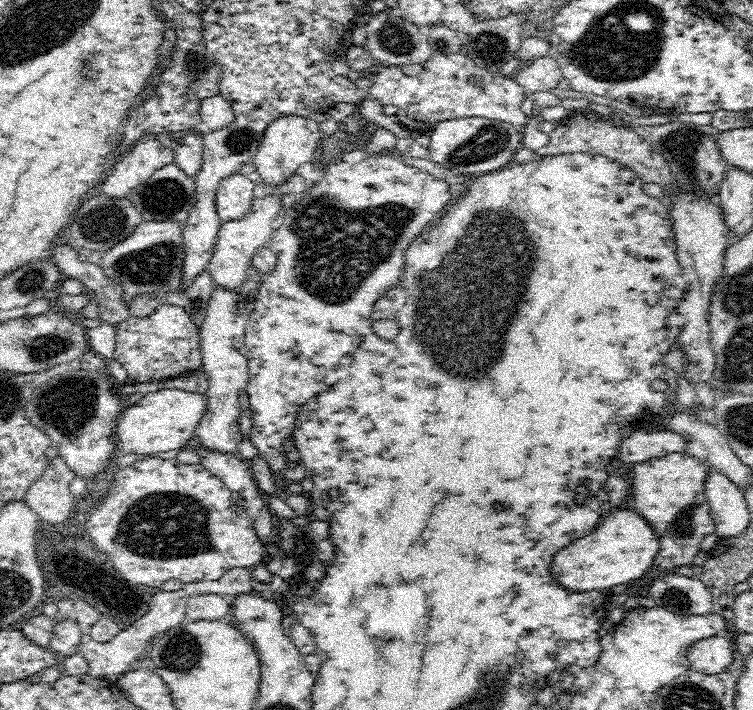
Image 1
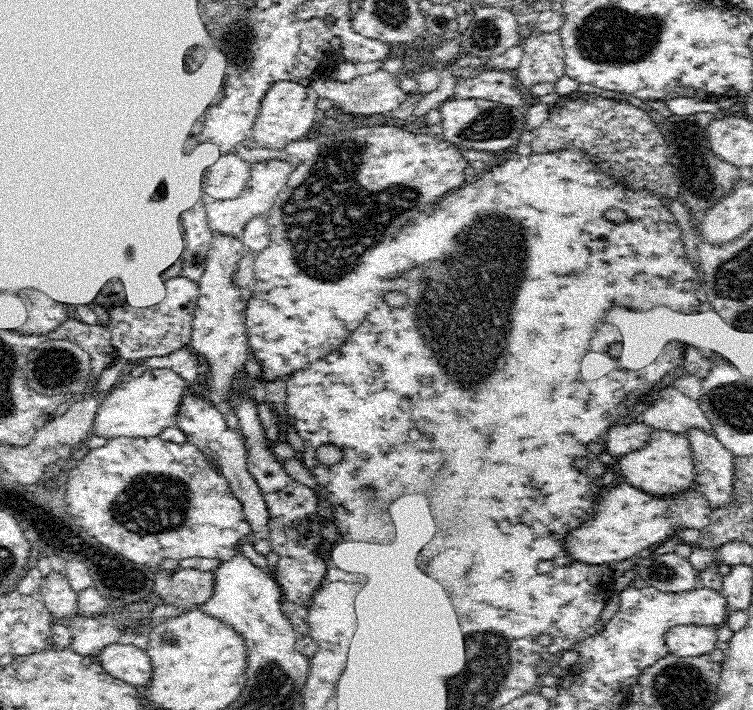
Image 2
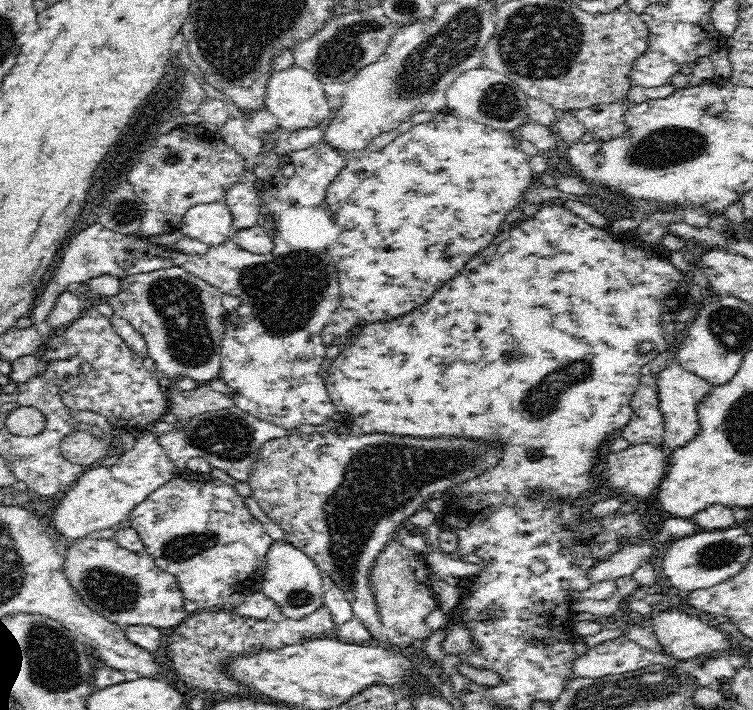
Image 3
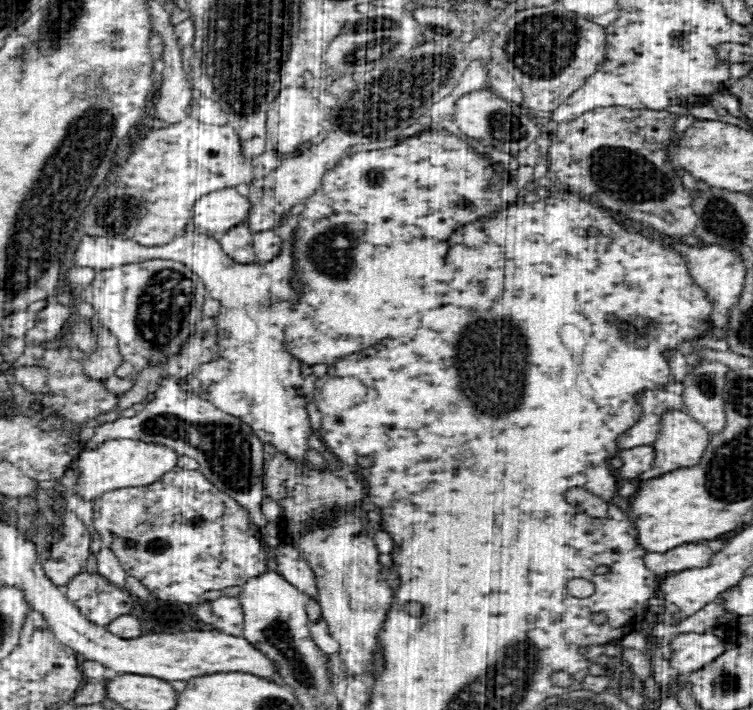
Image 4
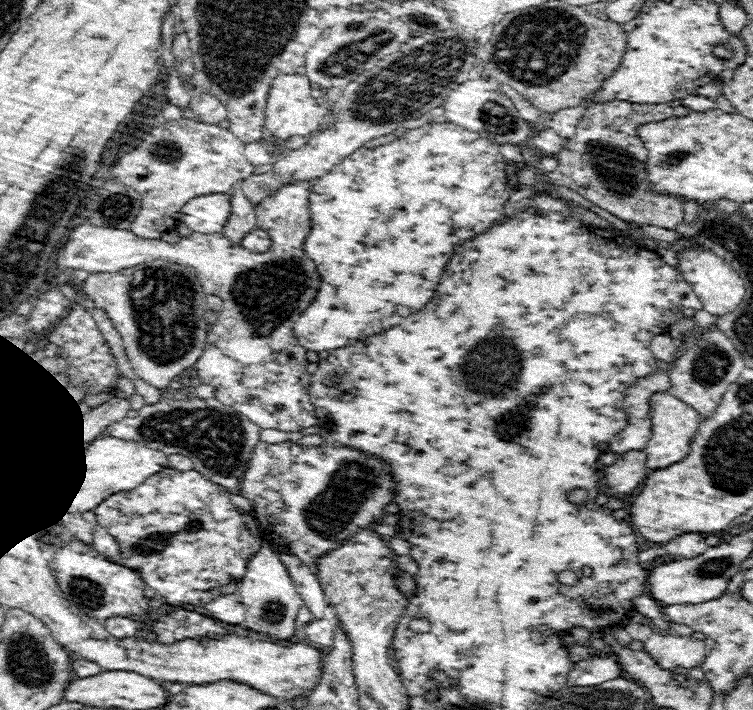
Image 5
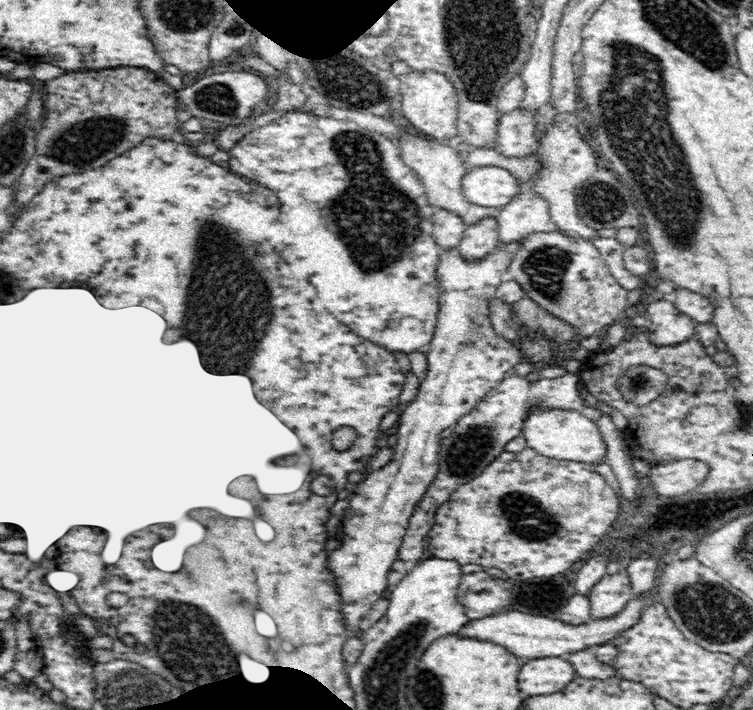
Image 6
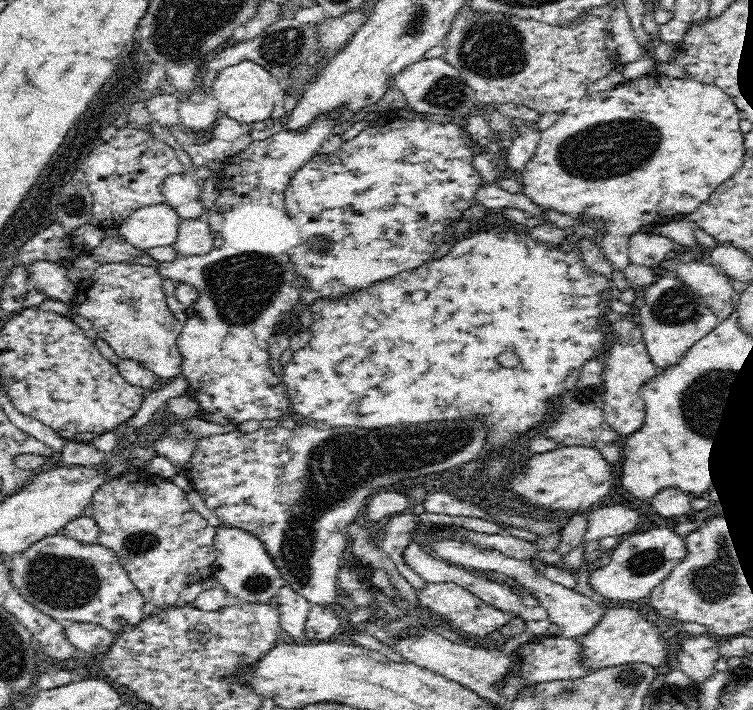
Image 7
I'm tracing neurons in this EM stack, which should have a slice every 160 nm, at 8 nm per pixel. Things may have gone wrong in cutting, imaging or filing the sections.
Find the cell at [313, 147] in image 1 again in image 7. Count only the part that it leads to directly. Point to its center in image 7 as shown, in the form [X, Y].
[246, 91]

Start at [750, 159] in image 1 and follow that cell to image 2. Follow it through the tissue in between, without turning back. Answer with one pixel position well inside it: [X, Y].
[737, 139]

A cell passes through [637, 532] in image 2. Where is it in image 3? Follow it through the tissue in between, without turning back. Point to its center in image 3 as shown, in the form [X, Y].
[747, 428]

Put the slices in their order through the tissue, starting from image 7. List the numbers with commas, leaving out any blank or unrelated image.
7, 3, 5, 4, 6, 2, 1

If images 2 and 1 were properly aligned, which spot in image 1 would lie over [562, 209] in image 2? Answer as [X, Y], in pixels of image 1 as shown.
[562, 225]

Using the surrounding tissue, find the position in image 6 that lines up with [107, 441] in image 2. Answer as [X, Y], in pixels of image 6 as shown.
[572, 458]

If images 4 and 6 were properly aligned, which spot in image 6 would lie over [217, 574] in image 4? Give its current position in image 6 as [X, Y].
[490, 552]

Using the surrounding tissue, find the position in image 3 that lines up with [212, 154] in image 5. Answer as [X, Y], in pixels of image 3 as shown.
[221, 159]

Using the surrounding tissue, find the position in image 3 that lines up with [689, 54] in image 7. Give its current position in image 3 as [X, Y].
[738, 57]

